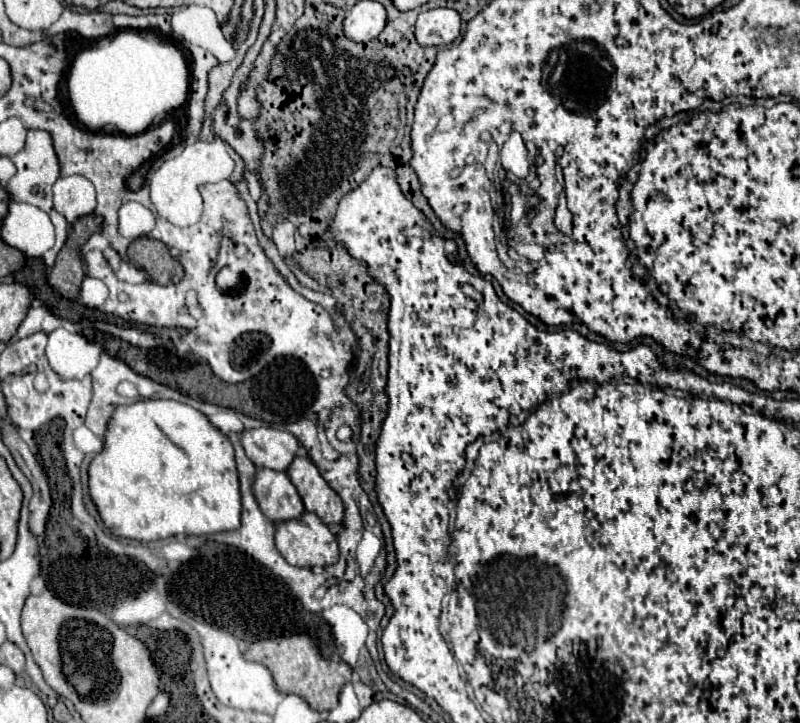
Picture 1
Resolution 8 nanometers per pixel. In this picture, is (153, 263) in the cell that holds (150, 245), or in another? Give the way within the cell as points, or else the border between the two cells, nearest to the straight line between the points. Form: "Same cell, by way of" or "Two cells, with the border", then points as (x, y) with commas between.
Same cell, by way of (154, 254)

